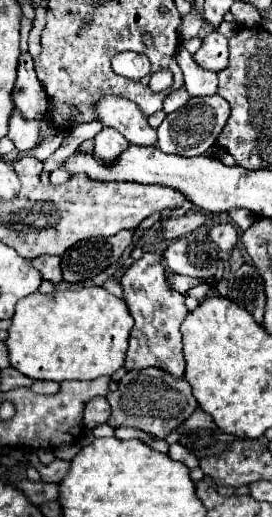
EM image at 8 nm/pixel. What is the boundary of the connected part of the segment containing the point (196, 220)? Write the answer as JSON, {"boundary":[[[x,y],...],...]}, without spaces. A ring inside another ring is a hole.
{"boundary":[[[196,211],[196,213],[188,213],[184,217],[170,217],[162,223],[162,237],[166,239],[176,239],[180,235],[186,235],[190,231],[194,231],[196,227],[206,223],[206,213]]]}

